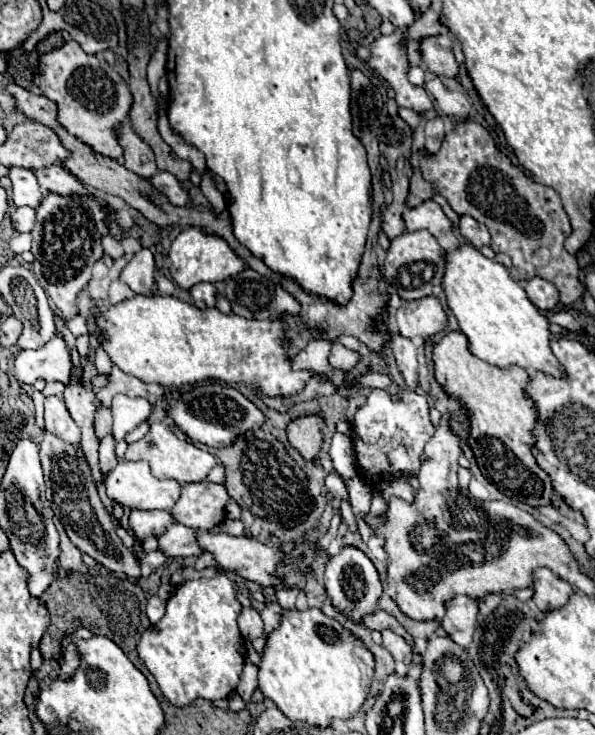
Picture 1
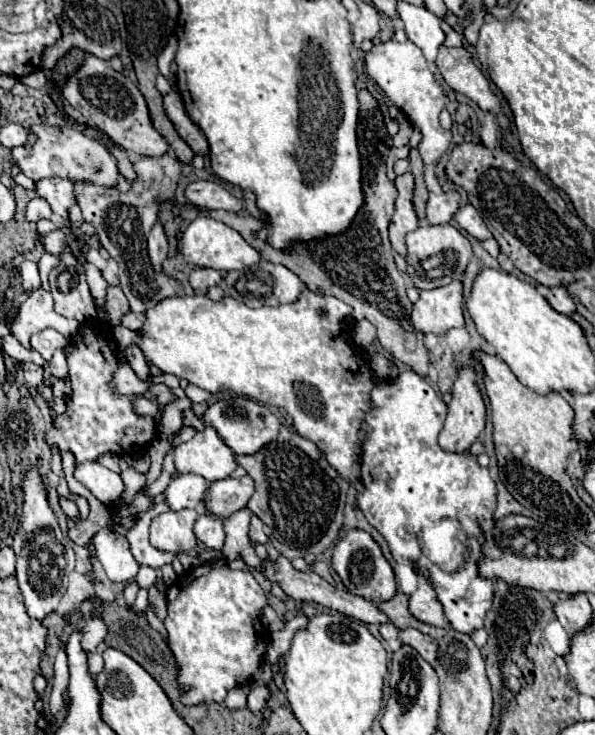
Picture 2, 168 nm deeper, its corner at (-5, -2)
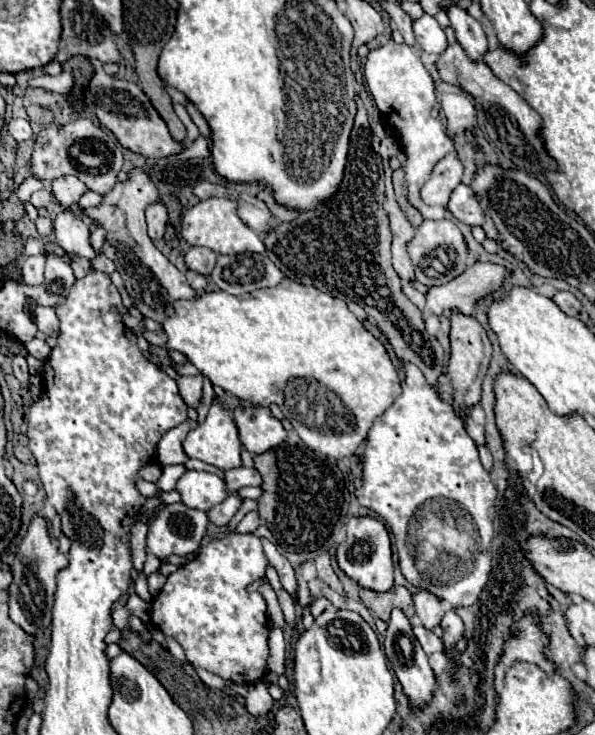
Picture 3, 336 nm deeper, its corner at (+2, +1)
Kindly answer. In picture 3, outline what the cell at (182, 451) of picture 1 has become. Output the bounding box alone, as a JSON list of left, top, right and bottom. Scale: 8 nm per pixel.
[184,398,244,470]

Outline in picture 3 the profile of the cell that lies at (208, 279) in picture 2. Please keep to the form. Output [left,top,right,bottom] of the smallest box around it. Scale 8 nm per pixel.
[186,246,218,276]

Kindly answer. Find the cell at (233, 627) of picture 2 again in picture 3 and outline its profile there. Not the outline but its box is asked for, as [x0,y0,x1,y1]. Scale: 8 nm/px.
[152,532,272,684]

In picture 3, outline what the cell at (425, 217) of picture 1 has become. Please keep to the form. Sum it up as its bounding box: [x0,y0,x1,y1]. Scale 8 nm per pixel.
[420,152,464,206]

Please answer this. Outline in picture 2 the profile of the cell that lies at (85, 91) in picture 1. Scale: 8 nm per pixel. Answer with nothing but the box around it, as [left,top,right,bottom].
[61,53,169,157]

